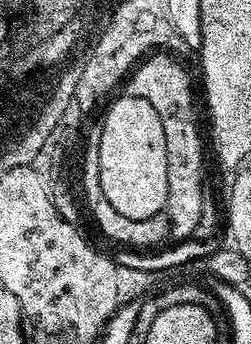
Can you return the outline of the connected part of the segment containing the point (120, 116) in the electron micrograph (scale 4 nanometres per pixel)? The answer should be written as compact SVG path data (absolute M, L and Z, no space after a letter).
M121 94L121 97L110 106L105 112L105 118L100 121L102 126L102 137L99 141L99 164L96 168L95 179L102 184L103 194L106 195L107 201L111 202L115 210L124 217L133 219L150 218L152 215L159 214L165 207L165 199L167 198L167 142L163 138L163 125L160 122L159 115L151 104L143 98L131 97Z

